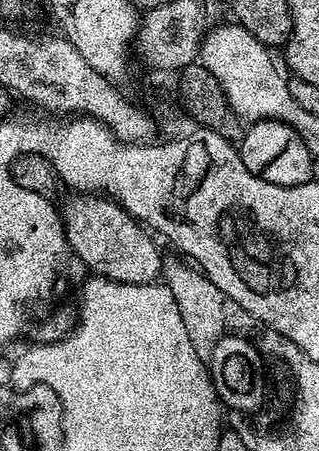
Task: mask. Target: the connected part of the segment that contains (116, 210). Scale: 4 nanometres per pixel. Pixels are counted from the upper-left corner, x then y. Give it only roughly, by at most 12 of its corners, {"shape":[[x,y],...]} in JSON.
{"shape":[[71,194],[72,253],[119,284],[160,279],[152,233],[114,200]]}

